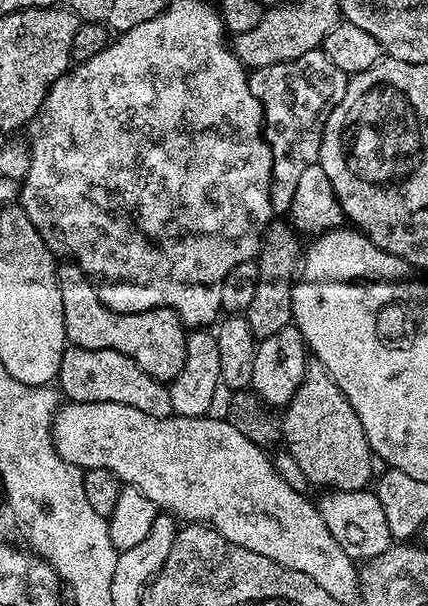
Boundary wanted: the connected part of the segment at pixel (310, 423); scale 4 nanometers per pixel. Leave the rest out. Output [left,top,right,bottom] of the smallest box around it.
[281,361,373,491]

